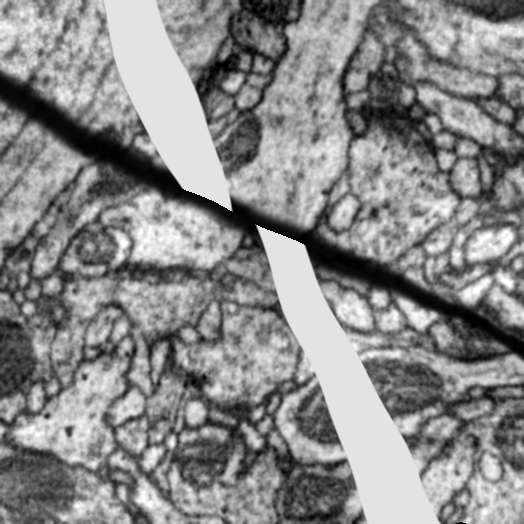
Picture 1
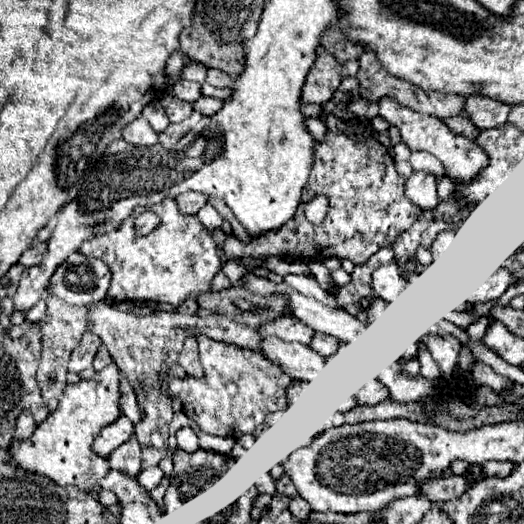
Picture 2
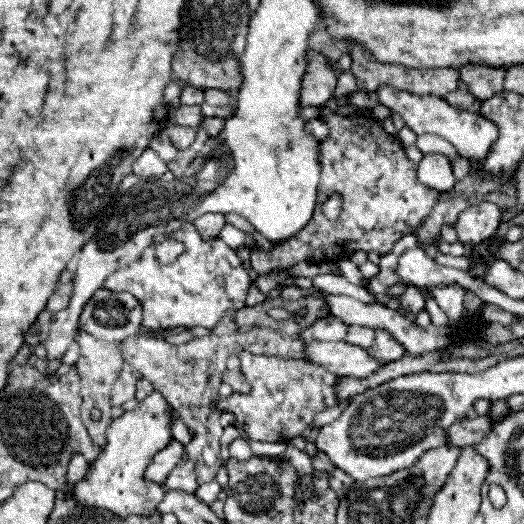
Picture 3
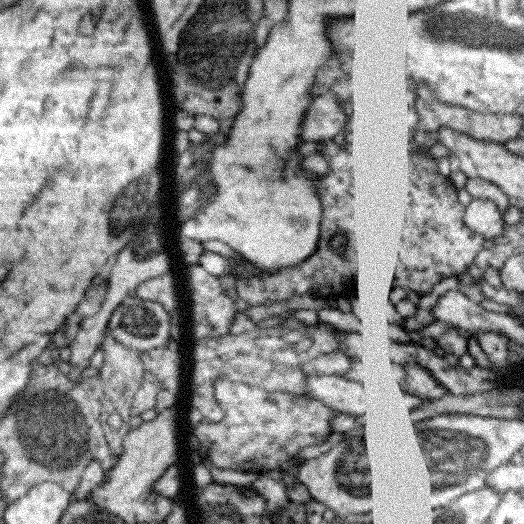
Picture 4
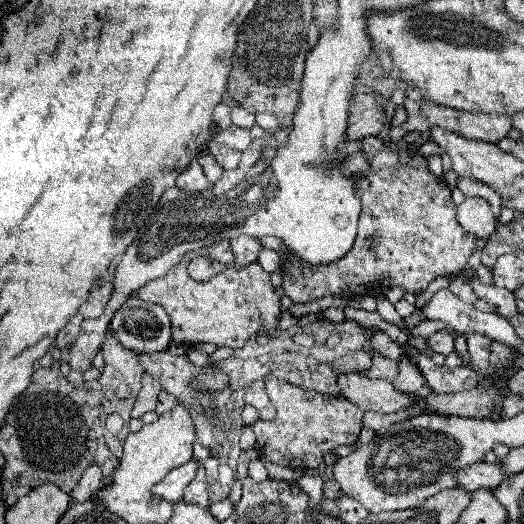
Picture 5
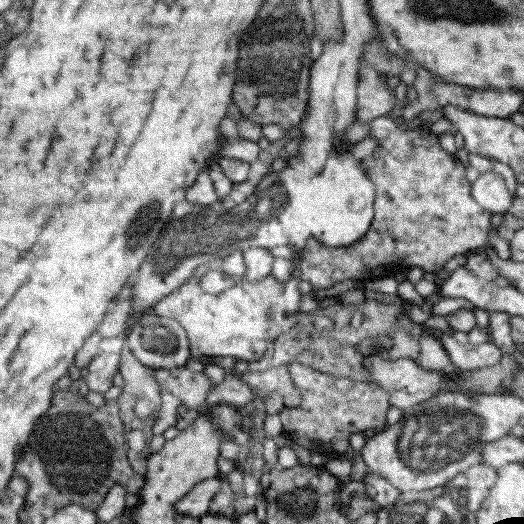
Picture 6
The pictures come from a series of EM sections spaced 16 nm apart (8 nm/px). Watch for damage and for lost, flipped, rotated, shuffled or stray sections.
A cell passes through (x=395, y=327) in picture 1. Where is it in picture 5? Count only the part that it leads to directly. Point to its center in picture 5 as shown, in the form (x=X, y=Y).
(x=410, y=382)

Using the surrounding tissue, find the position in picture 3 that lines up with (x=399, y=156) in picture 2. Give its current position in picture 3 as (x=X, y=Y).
(x=407, y=142)

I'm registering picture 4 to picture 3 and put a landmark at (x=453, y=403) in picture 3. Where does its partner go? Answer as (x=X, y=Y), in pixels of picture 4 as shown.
(x=498, y=448)

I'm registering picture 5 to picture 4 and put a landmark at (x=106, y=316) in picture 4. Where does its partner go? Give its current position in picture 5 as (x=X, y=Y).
(x=108, y=318)

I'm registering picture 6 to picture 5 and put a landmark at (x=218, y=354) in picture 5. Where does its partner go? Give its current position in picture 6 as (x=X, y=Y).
(x=237, y=367)

